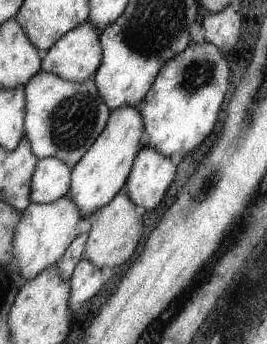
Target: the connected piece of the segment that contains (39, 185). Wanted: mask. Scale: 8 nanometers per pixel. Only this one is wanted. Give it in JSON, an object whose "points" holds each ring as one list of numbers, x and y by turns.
{"points":[[48,156,38,161,32,177,32,203,47,204,64,198,71,189,73,167]]}

